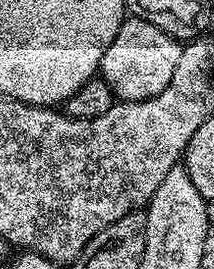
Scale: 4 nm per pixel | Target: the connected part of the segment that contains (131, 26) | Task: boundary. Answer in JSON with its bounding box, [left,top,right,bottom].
[100,17,183,102]

